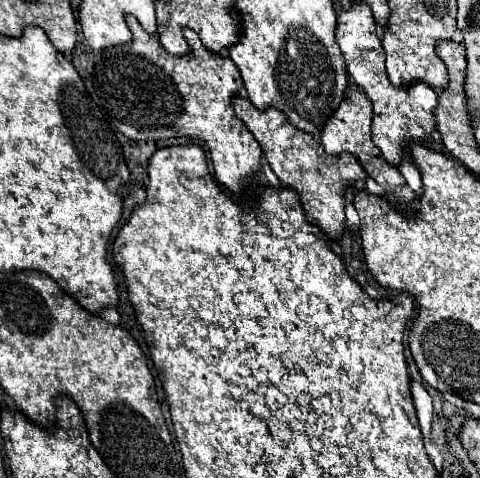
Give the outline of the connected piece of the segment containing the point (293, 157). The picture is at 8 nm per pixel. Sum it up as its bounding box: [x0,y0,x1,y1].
[233,94,365,238]

